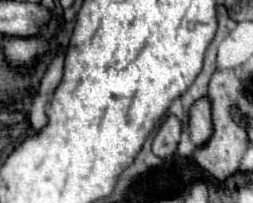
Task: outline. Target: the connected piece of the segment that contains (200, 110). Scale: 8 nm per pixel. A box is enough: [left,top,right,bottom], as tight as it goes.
[189,97,211,145]

